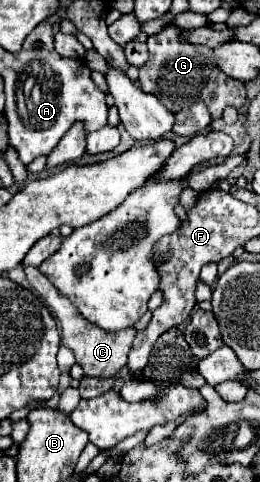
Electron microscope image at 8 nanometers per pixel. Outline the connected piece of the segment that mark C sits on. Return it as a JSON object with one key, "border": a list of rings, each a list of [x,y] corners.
{"border":[[[27,266],[25,276],[27,276],[35,294],[59,318],[59,322],[61,322],[61,344],[67,346],[75,354],[77,364],[85,370],[85,376],[89,376],[89,378],[109,378],[109,376],[117,374],[127,364],[127,354],[129,354],[131,342],[133,342],[135,332],[137,332],[135,328],[125,328],[125,330],[119,330],[119,332],[105,332],[99,326],[87,322],[77,312],[77,308],[71,304],[71,300],[65,298],[47,278],[43,278],[43,274],[39,274],[37,268]]]}

